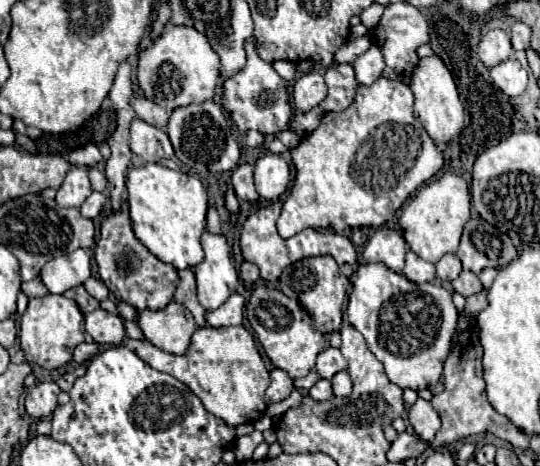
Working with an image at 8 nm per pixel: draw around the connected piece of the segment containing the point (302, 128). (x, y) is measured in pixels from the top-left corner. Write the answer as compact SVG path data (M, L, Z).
M316 106L316 108L312 108L310 112L296 112L296 116L292 118L292 122L290 122L290 128L298 134L298 136L306 136L308 132L312 132L314 128L316 128L316 124L320 122L320 118L322 118L322 114L324 112L320 112L320 106Z

